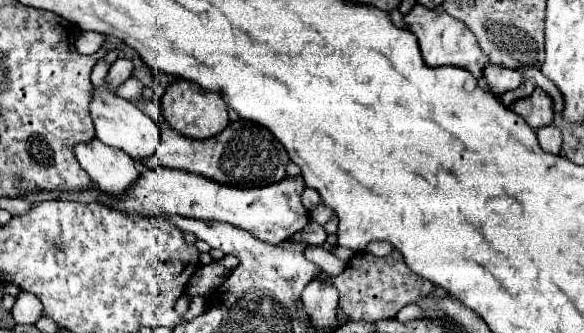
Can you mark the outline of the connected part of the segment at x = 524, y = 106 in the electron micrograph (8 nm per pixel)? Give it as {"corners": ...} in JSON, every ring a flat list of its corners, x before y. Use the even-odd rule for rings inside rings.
{"corners":[[536,87,532,95,522,97,520,101,514,101,510,105,510,109,514,113,518,113,520,117,524,117,524,121,532,129,540,129,540,127,552,123,554,101,552,101,552,97,548,93,544,93,540,87]]}

